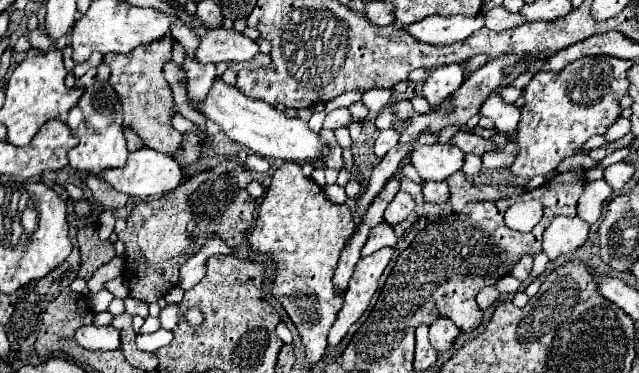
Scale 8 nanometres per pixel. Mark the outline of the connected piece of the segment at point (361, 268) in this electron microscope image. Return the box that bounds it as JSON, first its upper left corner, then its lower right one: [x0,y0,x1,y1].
[328,249,394,345]

